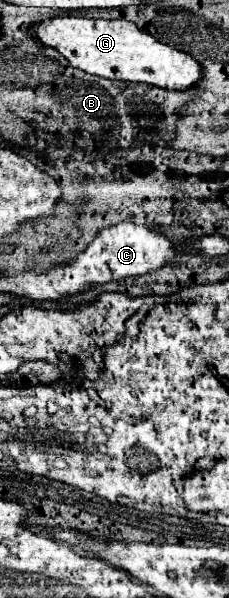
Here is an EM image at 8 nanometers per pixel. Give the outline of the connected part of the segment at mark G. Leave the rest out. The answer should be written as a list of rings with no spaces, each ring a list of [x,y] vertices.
[[[56,17],[36,23],[34,37],[58,49],[74,67],[106,79],[148,83],[162,89],[186,91],[192,89],[204,75],[202,65],[184,51],[178,51],[156,37],[140,31],[126,19],[88,19],[88,17]]]

